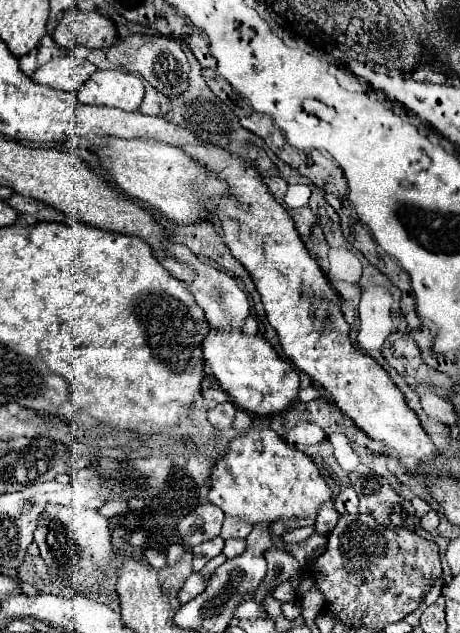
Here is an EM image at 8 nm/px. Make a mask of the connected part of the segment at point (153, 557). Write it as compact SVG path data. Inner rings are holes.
M145 549L145 551L143 551L143 557L145 557L145 561L147 561L151 567L155 567L155 569L161 569L161 567L167 565L165 553L161 553L161 551L157 551L157 549Z

